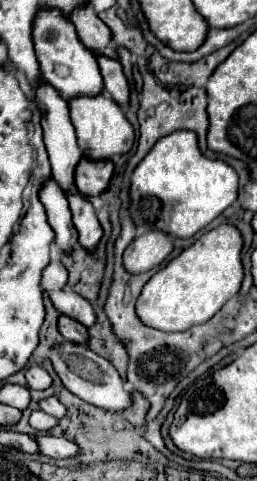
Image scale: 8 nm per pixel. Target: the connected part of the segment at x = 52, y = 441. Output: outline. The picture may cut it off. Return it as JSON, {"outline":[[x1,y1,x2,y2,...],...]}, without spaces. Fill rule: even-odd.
{"outline":[[42,434,42,436,34,436,34,440,40,448,40,454,46,454,50,458,70,458,78,454,78,446,64,438]]}

